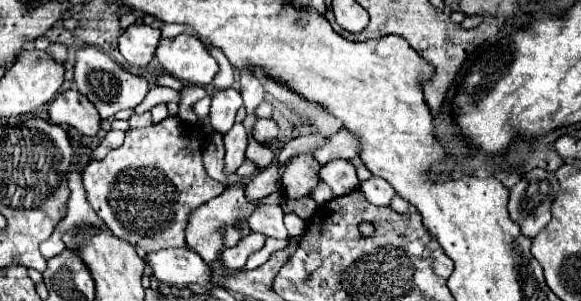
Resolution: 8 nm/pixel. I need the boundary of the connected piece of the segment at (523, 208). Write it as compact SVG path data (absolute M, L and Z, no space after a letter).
M531 170L509 190L509 218L519 224L521 234L535 238L551 220L551 204L559 184L551 172Z

